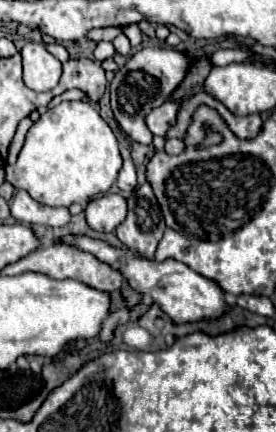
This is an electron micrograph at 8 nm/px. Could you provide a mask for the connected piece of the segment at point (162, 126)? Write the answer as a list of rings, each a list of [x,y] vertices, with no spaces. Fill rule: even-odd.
[[[174,98],[168,100],[166,104],[162,104],[162,108],[156,108],[154,112],[150,112],[150,116],[146,116],[146,124],[150,128],[150,132],[154,136],[166,136],[168,128],[172,128],[176,124],[176,116],[180,106],[186,102],[188,98]]]

